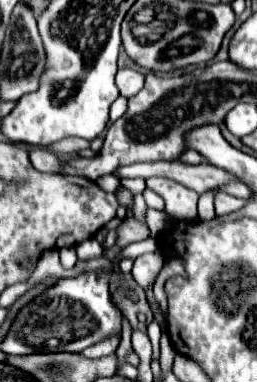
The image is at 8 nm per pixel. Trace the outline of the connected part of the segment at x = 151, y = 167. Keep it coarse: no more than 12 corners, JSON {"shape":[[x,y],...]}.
{"shape":[[142,162],[118,170],[122,178],[164,176],[202,194],[240,182],[212,164]]}

